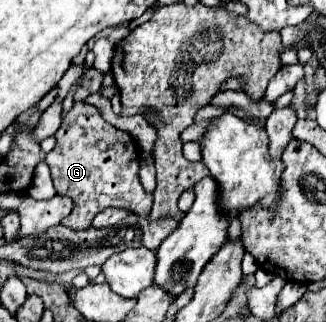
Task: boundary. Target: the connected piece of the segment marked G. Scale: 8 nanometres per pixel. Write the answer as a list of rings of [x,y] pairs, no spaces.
[[[75,101],[71,111],[63,117],[61,127],[55,133],[57,147],[45,155],[45,163],[51,169],[53,185],[59,195],[73,199],[75,207],[61,223],[71,229],[87,229],[93,217],[107,207],[123,207],[147,217],[153,207],[153,195],[145,193],[139,181],[139,147],[133,137],[111,123],[107,123],[97,107],[85,101]]]

